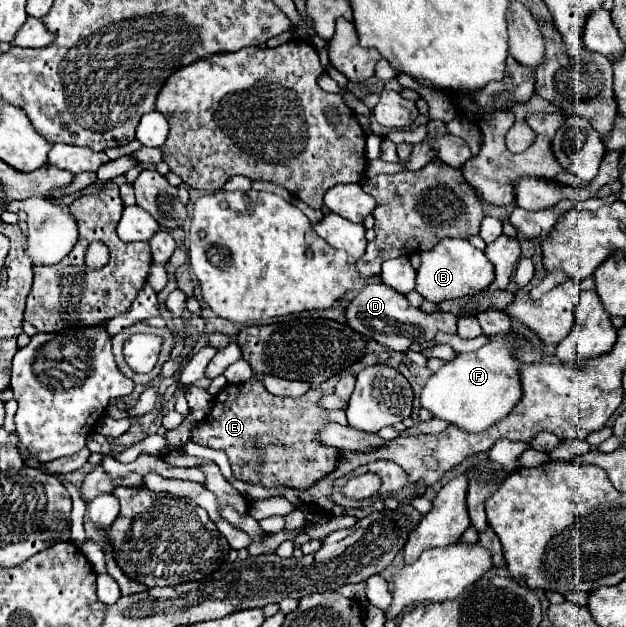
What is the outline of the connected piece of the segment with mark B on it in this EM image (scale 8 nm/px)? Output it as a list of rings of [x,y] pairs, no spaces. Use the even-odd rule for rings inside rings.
[[[443,238],[433,250],[421,254],[421,266],[417,270],[417,292],[431,300],[431,302],[443,302],[453,298],[465,298],[471,294],[483,292],[493,282],[493,264],[487,260],[487,256],[469,244],[469,240],[459,238]]]

